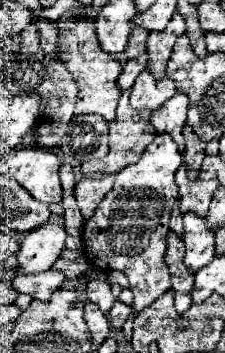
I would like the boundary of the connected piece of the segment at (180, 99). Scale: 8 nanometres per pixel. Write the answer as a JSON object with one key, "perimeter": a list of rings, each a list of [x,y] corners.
{"perimeter":[[[177,92],[171,100],[167,100],[167,106],[163,106],[159,114],[151,114],[151,124],[159,134],[169,134],[183,152],[185,140],[181,136],[181,130],[185,126],[185,118],[187,118],[187,96]]]}

